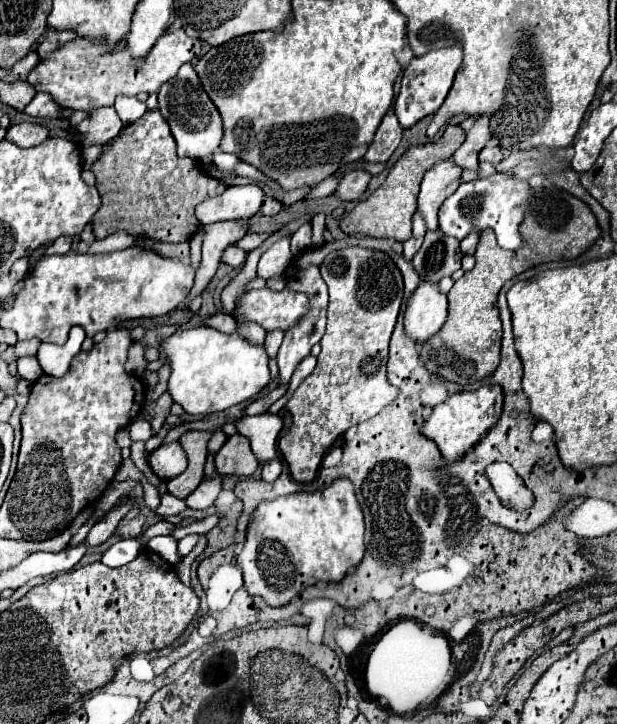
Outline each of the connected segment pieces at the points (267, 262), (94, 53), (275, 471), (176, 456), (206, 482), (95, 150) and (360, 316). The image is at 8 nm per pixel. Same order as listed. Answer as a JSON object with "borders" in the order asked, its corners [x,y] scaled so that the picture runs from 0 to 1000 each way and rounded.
{"borders":[[[[455,327],[452,333],[446,333],[420,358],[417,366],[417,383],[436,385],[436,383],[449,383],[459,380],[459,374],[465,372],[465,366],[475,358],[475,349],[468,344],[468,330],[472,327]]],[[[297,40],[261,48],[245,65],[245,73],[238,73],[222,90],[212,87],[212,73],[206,62],[196,68],[186,65],[190,62],[180,62],[173,57],[154,59],[151,51],[125,48],[115,59],[96,65],[79,79],[63,81],[44,112],[57,120],[57,126],[79,128],[96,148],[147,156],[160,148],[183,148],[190,131],[219,134],[232,126],[254,128],[267,112],[287,104],[297,87],[316,84],[326,73],[326,57],[306,51]]],[[[439,634],[426,640],[426,664],[446,664],[459,651],[459,642],[452,634]]],[[[287,609],[261,615],[241,628],[238,637],[241,637],[241,645],[264,662],[287,659],[303,648],[303,628]]],[[[352,659],[329,662],[323,667],[323,673],[300,689],[300,695],[310,703],[335,703],[339,698],[345,698],[355,678],[358,678],[358,662],[352,662]]],[[[147,200],[147,203],[135,203],[135,209],[131,209],[131,217],[135,217],[135,231],[138,233],[147,233],[147,228],[151,228],[151,222],[160,217],[160,211],[164,211],[164,200]]],[[[559,341],[549,347],[536,347],[527,360],[520,363],[520,383],[533,396],[533,427],[530,427],[530,454],[520,468],[520,488],[514,493],[511,512],[491,523],[481,535],[478,546],[468,551],[465,565],[475,573],[475,590],[465,601],[452,606],[452,623],[459,626],[462,637],[468,640],[468,651],[478,664],[501,667],[511,662],[514,648],[540,615],[540,609],[559,598],[566,590],[582,587],[605,573],[611,573],[624,559],[640,554],[643,537],[627,532],[627,482],[630,468],[647,435],[650,413],[653,413],[653,383],[637,358],[624,349],[608,344],[588,341]]]]}

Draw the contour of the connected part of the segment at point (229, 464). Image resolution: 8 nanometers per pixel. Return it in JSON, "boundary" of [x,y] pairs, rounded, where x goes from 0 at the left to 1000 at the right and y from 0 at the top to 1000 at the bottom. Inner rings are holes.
{"boundary":[[[374,601],[358,623],[348,628],[348,645],[358,656],[404,659],[420,645],[417,631],[407,623],[404,609],[394,601]]]}

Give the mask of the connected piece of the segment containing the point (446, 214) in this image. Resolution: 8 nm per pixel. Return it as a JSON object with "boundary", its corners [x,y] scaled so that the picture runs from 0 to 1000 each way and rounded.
{"boundary":[[[802,239],[789,247],[770,247],[763,253],[747,253],[747,258],[728,269],[712,286],[712,316],[731,327],[750,330],[763,316],[799,316],[806,336],[815,344],[841,344],[848,338],[841,327],[841,308],[848,305],[848,286],[861,258],[854,250],[835,250],[815,239]]]}

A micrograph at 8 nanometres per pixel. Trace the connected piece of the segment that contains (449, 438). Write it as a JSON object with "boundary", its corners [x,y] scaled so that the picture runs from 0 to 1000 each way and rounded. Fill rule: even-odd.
{"boundary":[[[783,532],[770,540],[744,540],[728,546],[702,565],[702,573],[689,581],[682,598],[708,612],[724,637],[741,637],[763,620],[812,576],[815,537],[812,532]]]}

